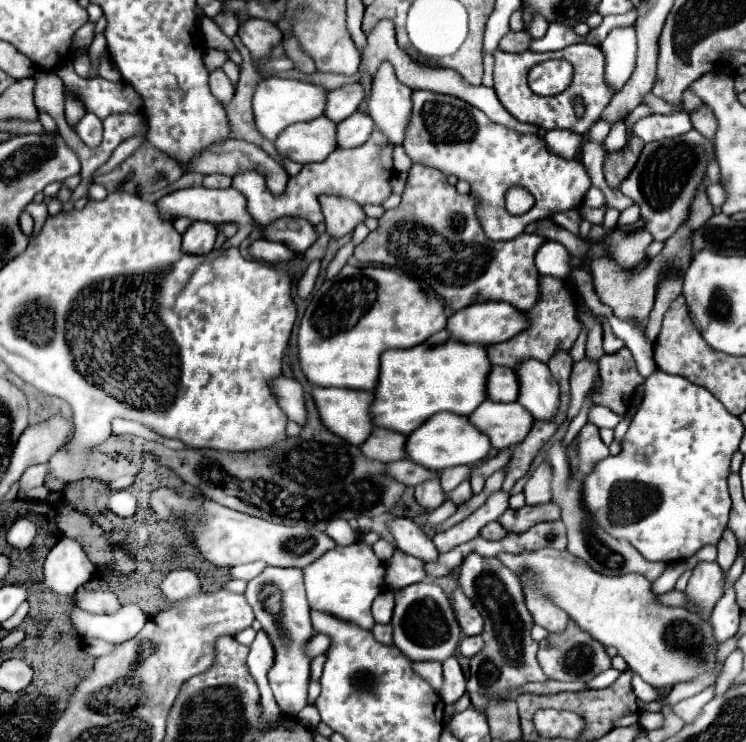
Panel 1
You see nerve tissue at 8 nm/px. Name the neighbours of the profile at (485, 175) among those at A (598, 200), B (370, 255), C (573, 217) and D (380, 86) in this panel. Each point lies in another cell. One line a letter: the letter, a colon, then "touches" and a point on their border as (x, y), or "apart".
A: touches (584, 195)
B: touches (483, 228)
C: touches (563, 211)
D: touches (409, 117)

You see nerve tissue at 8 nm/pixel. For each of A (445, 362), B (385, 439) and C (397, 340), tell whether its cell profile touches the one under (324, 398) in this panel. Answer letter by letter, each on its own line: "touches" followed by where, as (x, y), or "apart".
A: touches (370, 409)
B: touches (368, 437)
C: touches (343, 387)

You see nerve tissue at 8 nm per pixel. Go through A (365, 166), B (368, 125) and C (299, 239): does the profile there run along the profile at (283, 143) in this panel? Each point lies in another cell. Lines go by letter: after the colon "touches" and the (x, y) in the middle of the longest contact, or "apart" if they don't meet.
A: touches (323, 160)
B: touches (336, 137)
C: apart

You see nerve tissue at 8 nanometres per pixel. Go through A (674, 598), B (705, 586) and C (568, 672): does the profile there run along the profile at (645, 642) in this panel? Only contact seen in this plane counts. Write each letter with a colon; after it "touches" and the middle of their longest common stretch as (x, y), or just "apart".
A: touches (667, 604)
B: touches (696, 613)
C: touches (588, 633)

